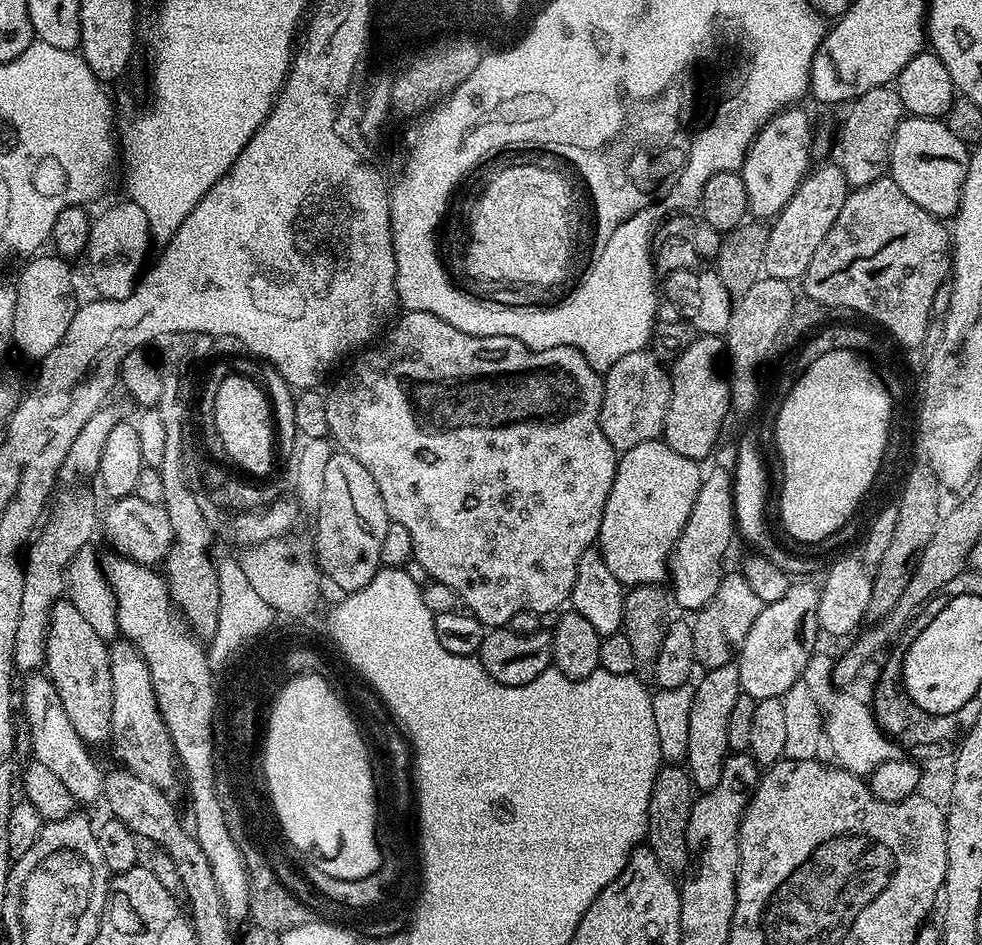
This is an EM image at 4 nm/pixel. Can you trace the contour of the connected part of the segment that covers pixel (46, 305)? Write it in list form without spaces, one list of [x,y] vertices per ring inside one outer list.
[[[44,254],[31,257],[15,279],[14,322],[10,333],[15,346],[34,360],[47,357],[62,340],[78,307],[78,300],[74,298],[72,272],[67,265],[69,263],[55,254],[40,255]]]

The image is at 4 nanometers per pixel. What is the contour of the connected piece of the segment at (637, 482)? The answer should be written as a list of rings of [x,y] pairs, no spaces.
[[[663,439],[642,442],[642,446],[619,453],[614,486],[610,486],[610,498],[606,498],[606,510],[602,514],[598,550],[606,566],[610,566],[610,574],[614,574],[620,584],[659,585],[663,576],[665,579],[669,575],[672,550],[686,526],[686,518],[690,518],[690,510],[694,510],[701,479],[701,465],[690,458],[682,458],[678,450],[670,450]]]

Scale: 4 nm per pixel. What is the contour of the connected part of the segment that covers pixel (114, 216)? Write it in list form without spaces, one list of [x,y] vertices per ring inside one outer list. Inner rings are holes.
[[[122,200],[93,219],[87,253],[102,263],[94,272],[95,292],[101,299],[121,301],[128,298],[141,275],[142,262],[152,246],[152,231],[146,212],[137,203]]]

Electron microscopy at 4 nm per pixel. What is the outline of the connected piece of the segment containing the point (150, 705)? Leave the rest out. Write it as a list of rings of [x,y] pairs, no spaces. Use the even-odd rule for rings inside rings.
[[[116,642],[109,647],[110,658],[110,690],[112,705],[110,706],[111,747],[116,747],[120,760],[127,771],[138,774],[138,778],[146,778],[154,786],[172,790],[178,780],[178,761],[176,751],[172,748],[172,739],[166,730],[166,722],[158,710],[158,702],[154,694],[154,686],[150,678],[150,670],[142,658],[142,654],[127,642]]]

